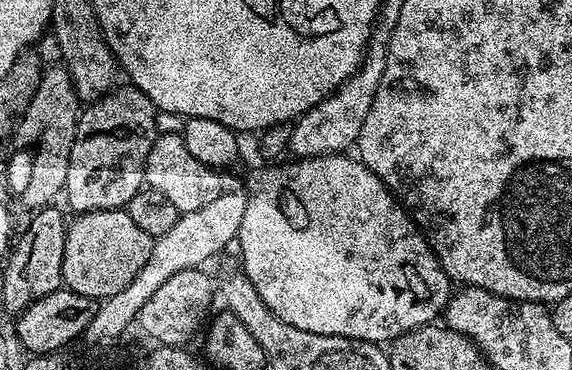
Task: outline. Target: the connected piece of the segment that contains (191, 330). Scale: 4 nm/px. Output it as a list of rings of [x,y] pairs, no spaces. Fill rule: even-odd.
[[[200,268],[182,270],[166,280],[158,291],[144,304],[138,320],[143,330],[159,345],[182,346],[201,331],[205,320],[209,317],[212,296],[214,300],[214,284]]]

